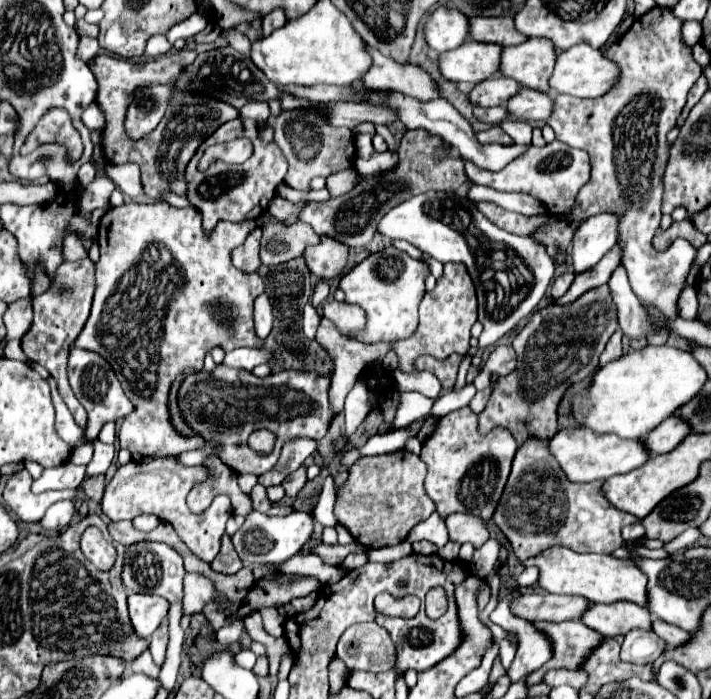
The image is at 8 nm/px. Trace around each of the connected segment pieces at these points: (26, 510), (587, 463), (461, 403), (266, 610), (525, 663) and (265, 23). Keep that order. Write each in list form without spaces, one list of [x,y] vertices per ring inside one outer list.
[[[26,469],[14,473],[4,489],[6,505],[18,515],[18,519],[26,523],[38,523],[46,509],[58,499],[74,499],[76,489],[62,489],[62,491],[44,491],[40,495],[32,493],[32,477]]]
[[[580,425],[560,429],[550,439],[550,453],[556,457],[566,477],[574,483],[588,483],[594,479],[608,479],[612,475],[628,473],[628,471],[642,467],[650,459],[650,453],[642,439],[622,439],[614,433],[598,435],[592,429],[586,429]]]
[[[464,385],[464,389],[460,389],[460,391],[448,391],[446,395],[436,399],[432,415],[434,417],[442,417],[442,415],[446,415],[446,413],[450,413],[454,409],[466,407],[474,395],[476,395],[476,387],[474,385]]]
[[[260,607],[258,609],[262,619],[264,619],[264,629],[274,635],[274,637],[280,637],[282,631],[284,631],[284,617],[274,609],[274,607]]]
[[[512,591],[506,597],[502,597],[498,607],[490,615],[490,621],[504,627],[508,633],[512,633],[518,639],[518,653],[508,671],[508,677],[512,679],[512,683],[518,681],[518,677],[524,677],[526,673],[540,669],[546,661],[550,661],[554,657],[550,637],[542,629],[536,629],[532,621],[526,621],[512,613],[510,603],[514,599],[518,599],[518,595],[522,595],[522,593]]]
[[[278,9],[276,13],[266,15],[266,17],[262,19],[262,37],[268,37],[272,31],[280,29],[284,23],[286,23],[286,17],[284,17],[284,13],[282,13],[280,9]]]

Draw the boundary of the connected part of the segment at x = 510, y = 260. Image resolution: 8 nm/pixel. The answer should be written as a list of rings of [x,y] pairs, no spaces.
[[[450,191],[416,195],[394,207],[390,213],[386,213],[378,223],[378,233],[382,233],[388,239],[406,239],[408,243],[418,247],[424,255],[434,257],[440,263],[452,261],[466,265],[478,293],[478,321],[484,325],[478,345],[480,349],[494,345],[500,337],[512,331],[526,315],[530,315],[542,301],[550,285],[550,279],[554,277],[552,259],[542,243],[534,241],[532,237],[520,237],[496,227],[486,215],[478,213],[476,203],[470,201],[466,195],[458,197],[458,193],[450,193]]]

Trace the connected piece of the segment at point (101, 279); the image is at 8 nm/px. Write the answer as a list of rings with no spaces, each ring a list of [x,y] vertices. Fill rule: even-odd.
[[[126,203],[112,207],[98,227],[100,261],[96,263],[96,293],[92,313],[76,339],[76,347],[100,353],[114,369],[124,393],[134,403],[136,411],[126,417],[120,427],[118,441],[122,449],[132,453],[136,461],[150,461],[154,457],[172,453],[178,455],[188,449],[204,445],[200,435],[184,437],[170,421],[168,395],[174,379],[182,373],[202,369],[206,353],[222,347],[226,353],[236,347],[260,347],[262,341],[254,331],[254,299],[264,293],[264,283],[256,273],[244,273],[230,261],[234,243],[244,243],[246,235],[256,227],[256,221],[220,221],[210,233],[202,227],[202,217],[196,209],[176,209],[168,203]],[[166,285],[180,285],[166,307]]]

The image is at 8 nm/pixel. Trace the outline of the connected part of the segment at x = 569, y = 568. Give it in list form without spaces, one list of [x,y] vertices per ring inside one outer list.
[[[550,547],[536,557],[524,561],[524,565],[540,567],[538,583],[548,593],[558,595],[580,595],[592,603],[616,603],[616,601],[632,601],[640,607],[648,605],[648,585],[646,575],[638,569],[632,559],[616,559],[610,555],[596,553],[574,553],[566,547]]]

